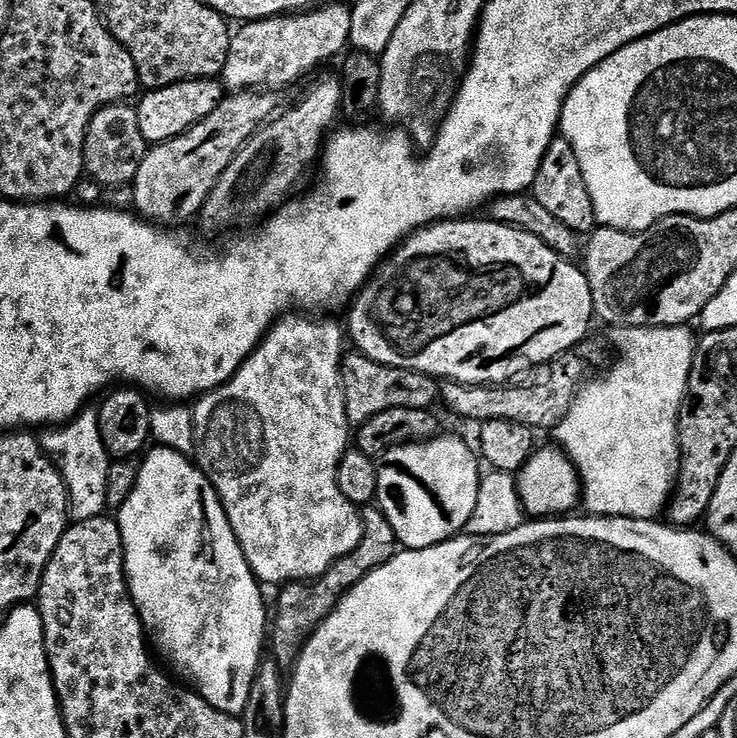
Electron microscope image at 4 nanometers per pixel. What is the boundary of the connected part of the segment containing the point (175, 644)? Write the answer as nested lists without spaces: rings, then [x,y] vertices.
[[[161,446],[153,447],[139,461],[139,466],[138,482],[134,482],[134,490],[130,490],[130,498],[126,498],[126,502],[118,510],[118,523],[124,543],[124,574],[128,577],[128,593],[136,604],[136,613],[144,624],[147,639],[155,647],[157,644],[164,651],[166,659],[176,663],[176,668],[182,675],[189,676],[196,683],[193,684],[195,691],[200,693],[203,700],[210,702],[210,706],[239,717],[246,706],[246,698],[250,698],[250,682],[254,682],[254,674],[266,652],[266,629],[270,624],[270,612],[269,609],[268,612],[264,609],[264,596],[260,593],[262,585],[252,573],[252,567],[248,565],[246,554],[226,518],[226,510],[222,506],[220,496],[208,480],[208,475],[200,467],[178,450]]]

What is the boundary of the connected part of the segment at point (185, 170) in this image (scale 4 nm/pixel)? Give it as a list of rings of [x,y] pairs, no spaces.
[[[240,90],[235,94],[225,95],[218,110],[214,110],[214,114],[206,114],[206,118],[202,118],[202,122],[198,122],[188,132],[182,133],[178,138],[170,138],[161,144],[151,145],[148,153],[142,158],[142,166],[138,166],[138,175],[131,183],[135,211],[143,219],[149,222],[159,222],[164,226],[180,226],[188,222],[184,220],[190,219],[191,216],[201,215],[208,196],[216,189],[216,183],[222,178],[226,166],[234,162],[238,150],[242,150],[244,143],[263,124],[267,124],[273,116],[277,115],[281,104],[276,96],[279,95],[272,90]]]

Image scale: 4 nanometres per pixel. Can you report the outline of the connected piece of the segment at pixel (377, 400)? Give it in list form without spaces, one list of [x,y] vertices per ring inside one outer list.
[[[355,350],[349,351],[340,361],[340,384],[344,387],[346,418],[349,425],[364,424],[374,414],[395,408],[431,409],[438,400],[438,384],[433,377],[415,372],[409,368],[395,368],[389,364],[379,364]]]

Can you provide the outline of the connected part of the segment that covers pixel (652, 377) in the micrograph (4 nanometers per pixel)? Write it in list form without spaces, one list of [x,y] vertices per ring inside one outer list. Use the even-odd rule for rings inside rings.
[[[617,327],[612,336],[612,344],[620,348],[620,357],[612,364],[612,369],[605,376],[589,379],[572,400],[570,410],[554,429],[555,443],[563,448],[572,459],[576,473],[580,475],[582,504],[593,516],[621,516],[631,520],[656,520],[659,512],[669,507],[676,486],[676,474],[680,467],[680,407],[684,405],[684,395],[688,389],[688,379],[692,369],[692,359],[696,353],[697,337],[692,337],[691,327],[678,328],[622,328]]]

